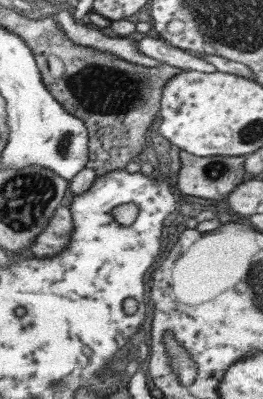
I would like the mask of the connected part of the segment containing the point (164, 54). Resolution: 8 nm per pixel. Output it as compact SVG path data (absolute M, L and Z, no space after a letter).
M152 33L136 42L136 46L144 55L160 63L181 68L184 71L212 73L216 71L213 64L201 60L199 56L169 45L158 35Z

